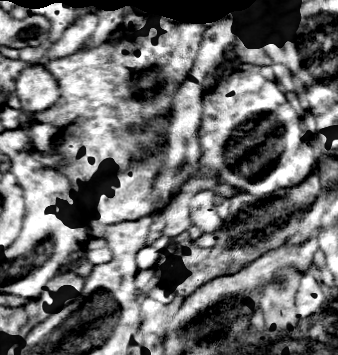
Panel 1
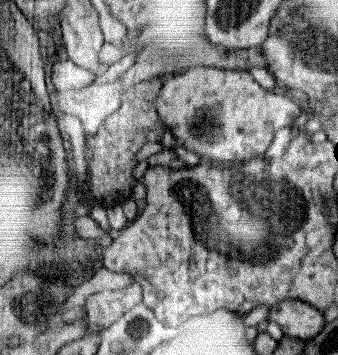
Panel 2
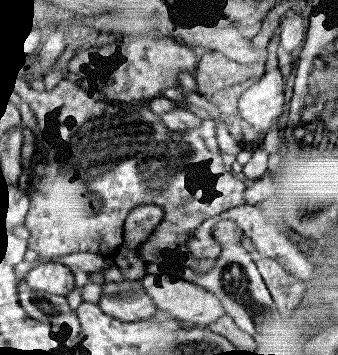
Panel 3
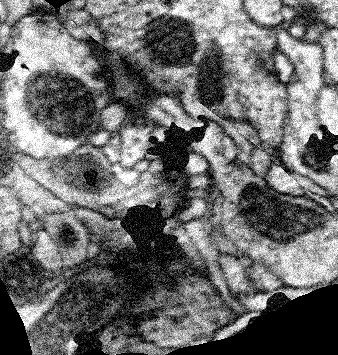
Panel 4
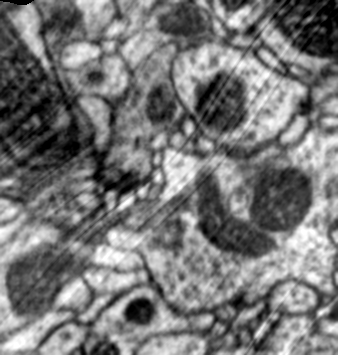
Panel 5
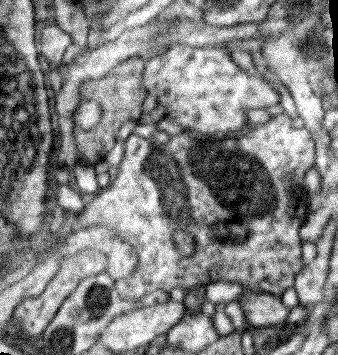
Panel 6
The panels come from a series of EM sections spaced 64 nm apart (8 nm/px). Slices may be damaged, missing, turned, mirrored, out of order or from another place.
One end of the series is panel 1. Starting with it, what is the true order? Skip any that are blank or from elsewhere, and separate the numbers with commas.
1, 4, 5, 2, 6, 3

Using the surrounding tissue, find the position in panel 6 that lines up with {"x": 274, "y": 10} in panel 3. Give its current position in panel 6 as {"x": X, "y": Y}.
{"x": 73, "y": 25}

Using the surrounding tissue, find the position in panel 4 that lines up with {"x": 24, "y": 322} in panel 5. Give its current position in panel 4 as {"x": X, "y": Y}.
{"x": 318, "y": 214}

